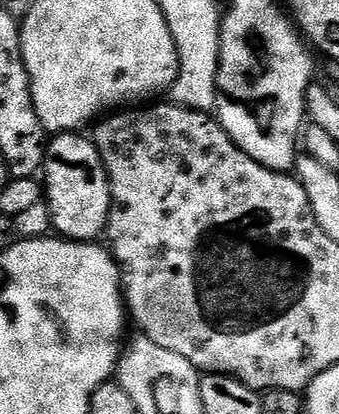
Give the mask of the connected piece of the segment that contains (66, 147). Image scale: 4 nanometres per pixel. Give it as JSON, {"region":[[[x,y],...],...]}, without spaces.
{"region":[[[78,131],[60,132],[52,135],[45,144],[45,155],[41,169],[41,183],[45,189],[45,203],[51,212],[51,227],[60,237],[68,240],[95,242],[104,235],[107,219],[111,213],[111,184],[101,162],[94,139],[87,140]]]}

